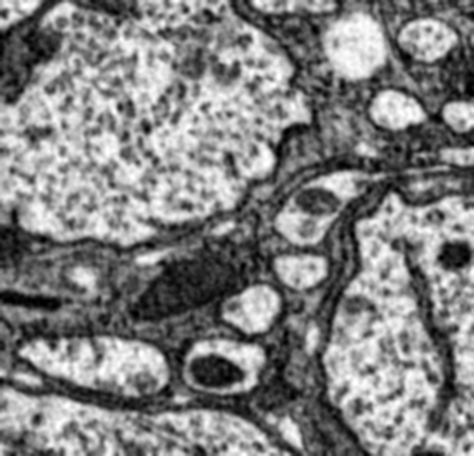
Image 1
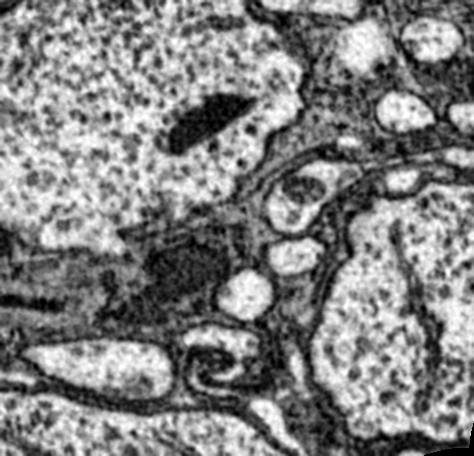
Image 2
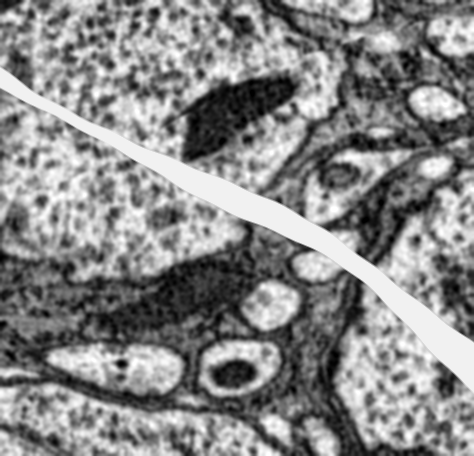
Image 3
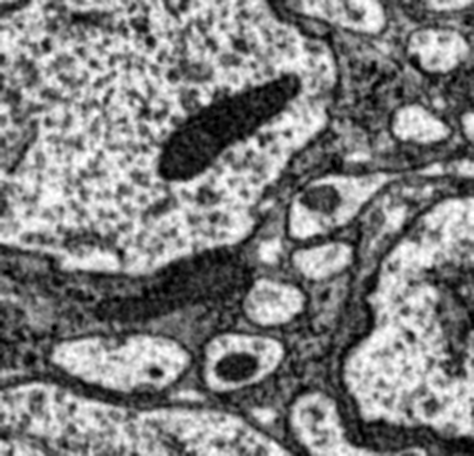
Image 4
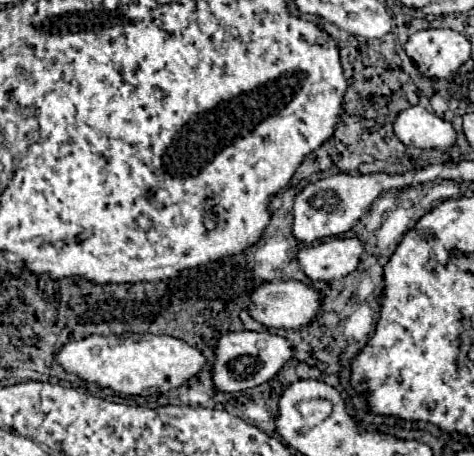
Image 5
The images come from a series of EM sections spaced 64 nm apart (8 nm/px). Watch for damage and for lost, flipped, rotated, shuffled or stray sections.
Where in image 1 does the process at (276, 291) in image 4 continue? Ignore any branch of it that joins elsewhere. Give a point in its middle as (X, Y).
(253, 311)

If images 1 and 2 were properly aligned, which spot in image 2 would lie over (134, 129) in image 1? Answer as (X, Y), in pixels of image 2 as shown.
(116, 116)

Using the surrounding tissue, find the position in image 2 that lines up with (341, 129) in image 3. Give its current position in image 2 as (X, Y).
(311, 143)

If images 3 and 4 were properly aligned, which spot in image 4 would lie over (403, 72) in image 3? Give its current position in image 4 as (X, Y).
(384, 88)

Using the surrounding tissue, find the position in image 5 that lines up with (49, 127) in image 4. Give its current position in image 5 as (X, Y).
(49, 127)

